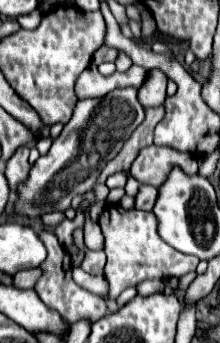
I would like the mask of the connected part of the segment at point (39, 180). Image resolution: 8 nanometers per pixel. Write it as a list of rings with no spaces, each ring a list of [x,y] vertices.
[[[116,88],[102,98],[88,98],[76,104],[74,116],[60,136],[52,142],[46,156],[40,156],[32,166],[30,176],[18,186],[16,212],[30,218],[40,218],[46,212],[64,212],[70,208],[70,200],[94,188],[98,174],[132,136],[138,124],[144,120],[144,106],[138,100],[138,88]]]

